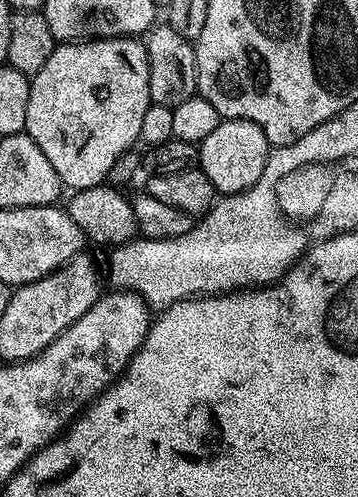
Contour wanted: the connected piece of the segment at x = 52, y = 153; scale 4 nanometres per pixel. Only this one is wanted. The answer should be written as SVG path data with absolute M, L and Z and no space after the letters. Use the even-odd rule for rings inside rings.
M124 36L122 38L93 38L90 40L80 40L78 42L64 42L56 45L54 52L45 60L41 67L41 72L37 72L31 78L29 88L29 112L25 112L26 134L35 141L37 148L45 152L45 157L49 159L49 164L53 164L57 176L62 180L64 187L68 191L84 190L94 186L104 185L109 179L109 168L117 161L117 156L121 156L125 151L132 149L139 142L141 123L147 109L151 107L151 93L149 92L149 64L147 63L146 45L138 37Z

